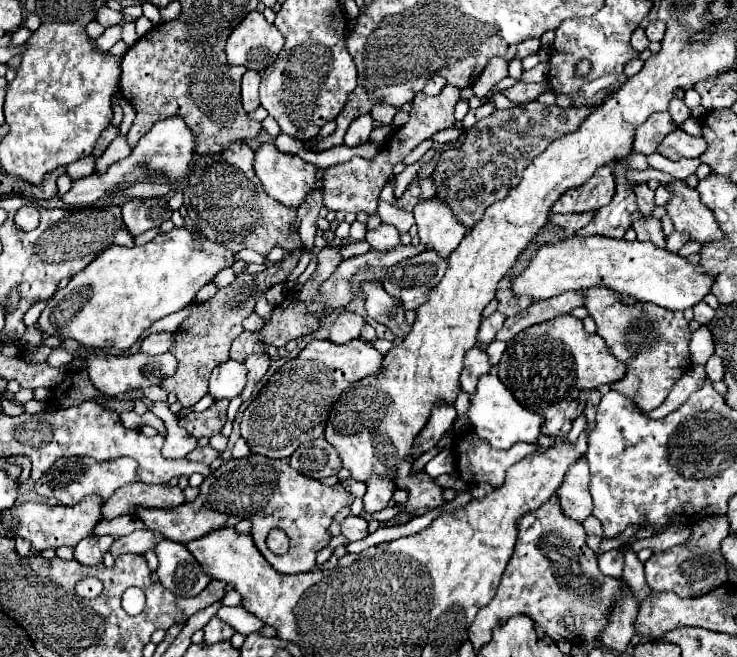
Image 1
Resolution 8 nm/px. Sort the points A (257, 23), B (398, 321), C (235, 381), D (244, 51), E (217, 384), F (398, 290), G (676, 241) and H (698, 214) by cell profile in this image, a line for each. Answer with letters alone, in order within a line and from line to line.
A D
B
C E
F
G
H

